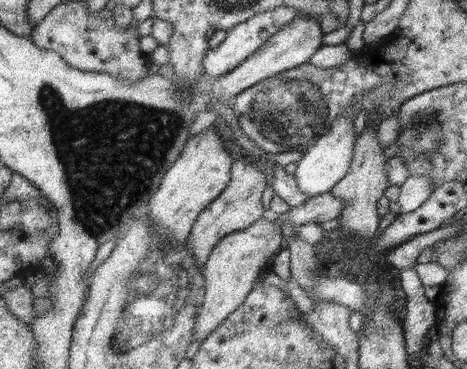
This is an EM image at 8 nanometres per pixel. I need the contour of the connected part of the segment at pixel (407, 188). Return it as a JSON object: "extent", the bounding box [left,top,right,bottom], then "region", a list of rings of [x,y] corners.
{"extent":[396,174,432,214],"region":[[[426,174],[410,176],[397,187],[396,202],[400,206],[400,213],[406,214],[416,210],[432,193],[432,180]]]}

